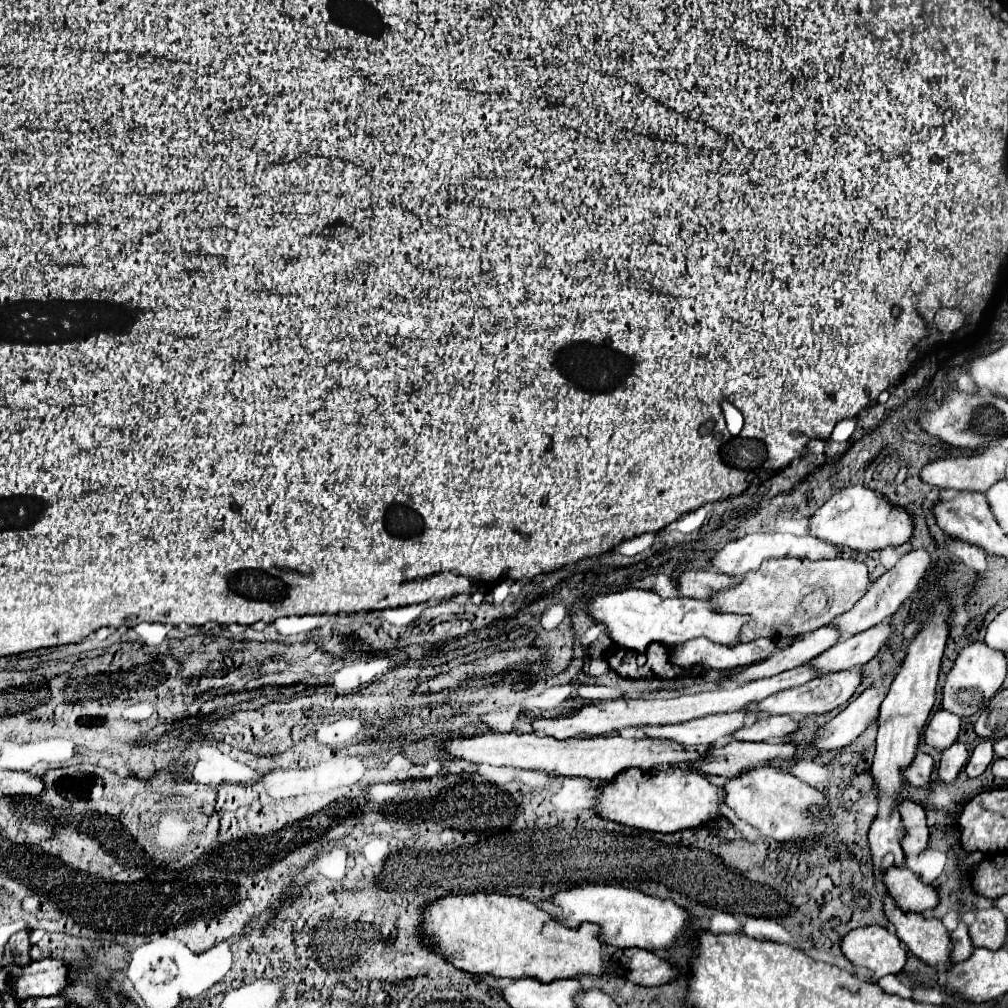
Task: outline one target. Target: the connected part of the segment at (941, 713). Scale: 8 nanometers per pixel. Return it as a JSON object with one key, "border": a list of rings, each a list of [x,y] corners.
{"border":[[[939,709],[925,727],[925,743],[929,747],[943,751],[957,741],[959,731],[961,731],[961,717],[945,709]]]}

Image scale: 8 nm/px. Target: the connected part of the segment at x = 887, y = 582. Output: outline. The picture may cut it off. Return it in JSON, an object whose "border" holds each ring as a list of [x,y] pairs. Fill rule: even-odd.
{"border":[[[915,549],[915,551],[907,553],[907,555],[903,555],[893,569],[889,569],[877,581],[871,583],[869,591],[855,603],[855,607],[851,611],[843,613],[841,617],[837,617],[833,621],[837,625],[837,629],[841,631],[841,637],[847,639],[847,637],[851,637],[855,633],[861,633],[861,631],[865,631],[869,627],[879,625],[881,621],[887,621],[903,605],[903,601],[909,599],[919,589],[919,583],[921,583],[921,579],[925,577],[925,573],[929,569],[931,569],[931,555],[929,555],[927,549]]]}

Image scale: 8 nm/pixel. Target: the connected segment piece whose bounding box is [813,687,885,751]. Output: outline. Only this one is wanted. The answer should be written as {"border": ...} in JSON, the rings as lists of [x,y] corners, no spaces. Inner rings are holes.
{"border":[[[879,687],[865,689],[837,717],[817,731],[813,747],[819,751],[829,751],[851,745],[869,727],[869,723],[877,719],[883,697],[885,693]]]}

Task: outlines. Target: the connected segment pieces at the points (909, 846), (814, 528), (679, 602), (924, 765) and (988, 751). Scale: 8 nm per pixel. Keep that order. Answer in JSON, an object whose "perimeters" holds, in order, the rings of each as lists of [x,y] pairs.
{"perimeters":[[[[903,801],[901,815],[907,831],[907,837],[901,841],[905,855],[923,853],[929,845],[929,827],[927,827],[925,809],[913,801]]],[[[851,485],[841,489],[811,517],[811,533],[815,537],[861,553],[881,551],[889,545],[903,545],[911,539],[913,531],[913,521],[905,509],[889,503],[881,493],[863,485]]],[[[625,589],[619,593],[597,595],[589,603],[589,615],[597,621],[607,625],[609,637],[615,645],[645,653],[651,643],[663,643],[667,647],[681,645],[685,641],[707,637],[721,645],[737,645],[741,643],[741,629],[749,617],[741,617],[735,613],[717,613],[711,601],[697,601],[689,597],[671,597],[663,599],[655,591],[643,589]]],[[[917,751],[915,761],[909,769],[905,769],[905,779],[913,785],[913,787],[927,787],[931,783],[931,771],[933,771],[933,759],[931,755]]],[[[981,741],[971,753],[971,759],[965,765],[965,773],[969,777],[979,777],[987,769],[987,765],[993,763],[993,759],[995,759],[993,743],[991,741]]]]}

